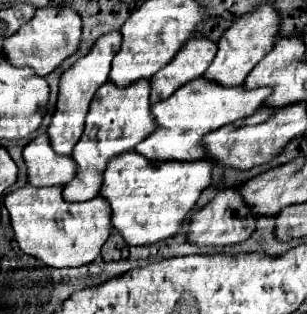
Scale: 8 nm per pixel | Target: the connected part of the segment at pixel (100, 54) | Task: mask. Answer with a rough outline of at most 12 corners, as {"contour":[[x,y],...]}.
{"contour":[[120,31],[106,33],[62,73],[48,127],[58,155],[72,155],[90,101],[108,81]]}

